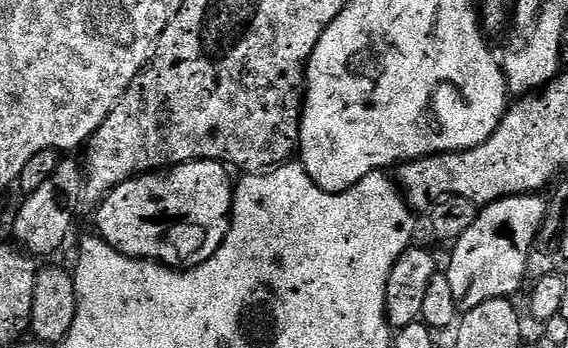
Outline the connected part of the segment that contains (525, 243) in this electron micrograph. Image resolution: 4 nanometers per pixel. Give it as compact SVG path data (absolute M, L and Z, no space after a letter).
M541 193L517 194L511 198L501 198L495 202L489 202L487 206L479 209L476 220L464 236L453 243L450 254L450 263L445 263L444 272L448 276L448 285L452 287L452 296L456 300L459 311L474 310L497 298L513 299L514 293L521 288L526 278L526 265L528 256L536 248L538 233L546 219L547 199Z

